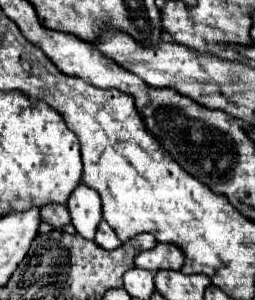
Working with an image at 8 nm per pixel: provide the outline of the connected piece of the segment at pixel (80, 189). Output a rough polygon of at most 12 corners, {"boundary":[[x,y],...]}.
{"boundary":[[80,182],[70,194],[76,232],[92,240],[102,220],[98,192]]}

